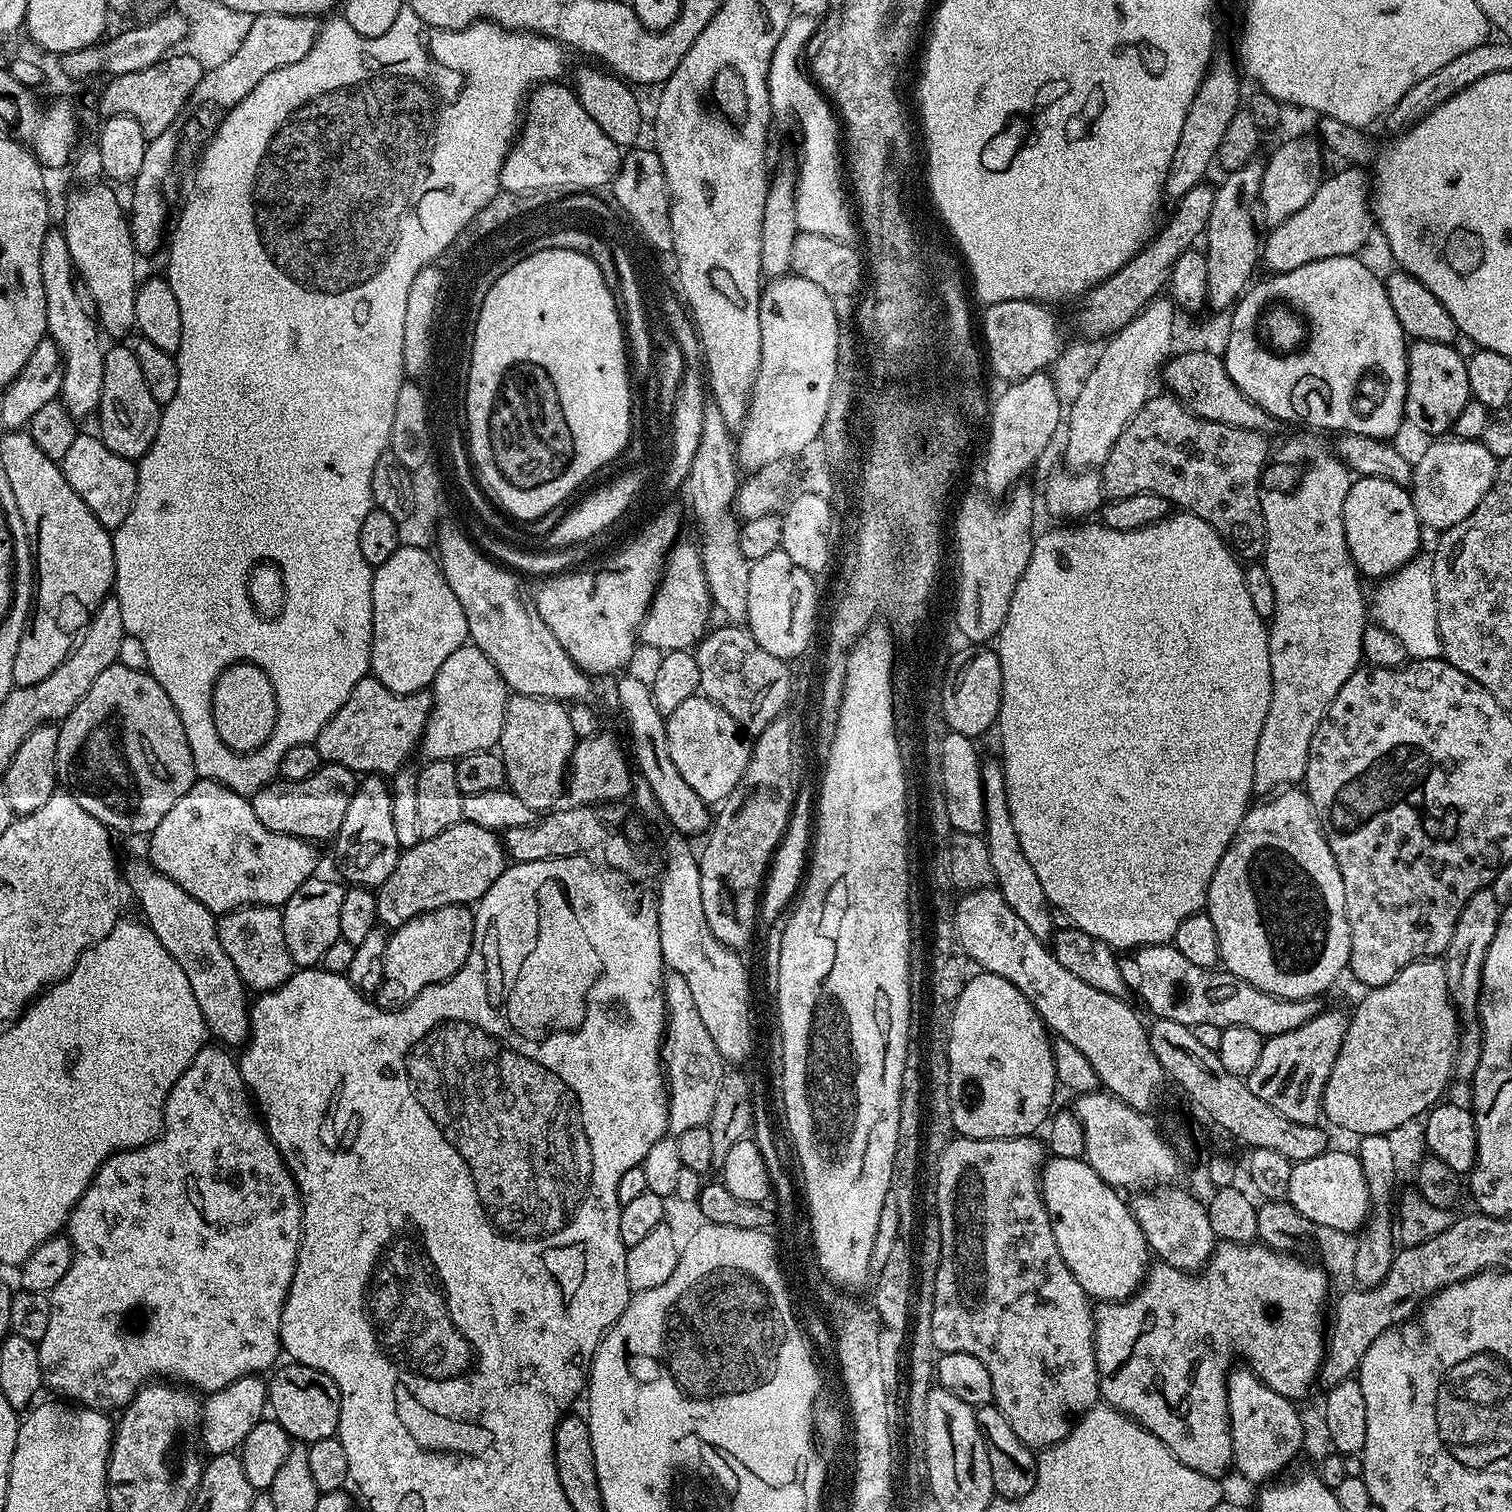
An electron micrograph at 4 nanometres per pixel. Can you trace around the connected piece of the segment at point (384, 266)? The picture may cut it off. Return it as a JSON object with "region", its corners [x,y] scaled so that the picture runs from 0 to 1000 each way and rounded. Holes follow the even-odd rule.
{"region":[[[268,4],[268,5],[267,5],[267,5],[265,5],[265,6],[265,6],[265,9],[264,9],[264,9],[263,9],[263,12],[261,12],[261,17],[258,17],[258,20],[255,20],[255,22],[253,22],[253,23],[252,23],[252,24],[251,24],[251,24],[250,24],[250,25],[242,25],[242,24],[241,24],[241,24],[240,24],[240,23],[239,23],[239,22],[237,22],[237,20],[234,20],[234,17],[231,17],[231,17],[231,17],[231,16],[230,16],[230,15],[229,15],[229,15],[228,15],[228,13],[228,13],[228,13],[227,13],[227,12],[222,12],[222,13],[220,13],[220,14],[218,14],[218,15],[218,15],[218,16],[217,16],[217,17],[216,17],[216,17],[215,17],[215,19],[214,19],[214,17],[214,17],[214,18],[212,18],[212,19],[212,19],[212,19],[211,19],[211,21],[210,21],[210,22],[209,22],[209,27],[208,27],[208,28],[208,28],[208,30],[207,30],[207,31],[206,31],[206,32],[206,32],[206,33],[205,33],[205,36],[202,36],[202,38],[200,38],[200,41],[194,41],[194,42],[194,42],[194,42],[192,42],[192,43],[192,43],[192,44],[187,44],[187,46],[181,46],[181,47],[181,47],[181,48],[179,48],[179,48],[179,48],[179,49],[176,49],[176,52],[173,52],[173,54],[171,54],[171,57],[168,57],[168,60],[165,60],[165,62],[163,62],[163,65],[160,65],[160,67],[157,67],[157,68],[157,68],[157,69],[155,69],[155,69],[155,69],[155,71],[153,71],[153,71],[151,71],[151,72],[150,72],[150,73],[149,73],[149,74],[148,74],[148,75],[147,75],[147,77],[147,77],[147,79],[146,79],[146,79],[146,79],[146,80],[145,80],[145,82],[144,82],[144,87],[144,87],[144,87],[143,87],[143,88],[142,88],[142,89],[141,89],[141,91],[140,91],[140,92],[140,92],[140,93],[138,93],[138,93],[138,93],[138,95],[137,95],[137,95],[136,95],[136,96],[135,96],[135,97],[134,97],[134,99],[134,99],[134,103],[135,103],[135,104],[134,104],[134,104],[133,104],[133,106],[132,106],[132,109],[131,109],[131,110],[130,110],[130,111],[130,111],[130,117],[128,117],[128,118],[128,118],[128,119],[127,119],[127,125],[126,125],[126,126],[125,126],[125,127],[124,127],[124,130],[123,130],[123,131],[122,131],[122,132],[122,132],[122,138],[120,138],[120,139],[120,139],[120,140],[119,140],[119,144],[118,144],[118,144],[117,144],[117,146],[116,146],[116,144],[116,144],[116,146],[115,146],[115,153],[114,153],[114,153],[114,153],[114,154],[113,154],[113,156],[112,156],[112,161],[112,161],[112,161],[111,161],[111,162],[110,162],[110,164],[111,164],[111,163],[112,163],[112,164],[111,164],[111,180],[110,180],[110,179],[110,179],[110,185],[110,185],[110,187],[111,187],[111,188],[112,188],[112,189],[112,189],[112,192],[115,192],[115,197],[118,197],[118,205],[118,205],[118,206],[119,206],[119,207],[120,207],[120,226],[120,226],[120,227],[119,227],[119,231],[118,231],[118,231],[117,231],[117,232],[116,232],[116,233],[116,233],[116,234],[115,234],[115,235],[116,235],[116,236],[116,236],[116,241],[117,241],[117,242],[118,242],[118,259],[117,259],[117,259],[116,259],[116,261],[115,261],[115,263],[114,263],[114,264],[114,264],[114,265],[113,265],[113,266],[112,266],[112,267],[111,267],[111,267],[110,267],[110,268],[108,268],[108,270],[107,270],[107,272],[106,272],[106,273],[106,273],[106,281],[105,281],[105,282],[104,282],[104,287],[104,287],[104,288],[103,288],[103,289],[103,289],[103,290],[102,290],[102,292],[101,292],[101,293],[101,293],[101,294],[100,294],[100,295],[99,295],[99,298],[99,298],[99,298],[98,298],[98,299],[97,299],[97,300],[97,300],[97,301],[96,301],[96,302],[95,302],[95,302],[94,302],[94,304],[93,304],[93,304],[92,304],[92,306],[91,306],[91,309],[91,309],[91,310],[90,310],[90,329],[89,329],[89,329],[89,329],[89,335],[86,335],[86,340],[83,340],[83,345],[81,345],[81,348],[78,348],[78,349],[77,349],[77,349],[77,349],[77,350],[76,350],[76,351],[75,351],[75,351],[75,351],[75,352],[74,352],[74,360],[75,360],[75,361],[75,361],[75,374],[76,374],[76,375],[77,375],[77,382],[76,382],[76,384],[75,384],[75,394],[76,394],[76,395],[77,395],[77,397],[77,397],[77,398],[78,398],[78,401],[81,401],[81,411],[81,411],[81,412],[82,412],[82,417],[83,417],[83,419],[84,419],[84,420],[86,420],[86,421],[88,421],[88,421],[89,421],[89,422],[91,422],[91,425],[94,425],[94,427],[95,427],[95,428],[95,428],[95,429],[96,429],[96,430],[97,430],[97,438],[97,438],[97,438],[98,438],[98,444],[99,444],[99,444],[100,444],[100,445],[101,445],[101,447],[101,447],[101,448],[102,448],[102,449],[103,449],[103,450],[104,450],[104,451],[104,451],[104,454],[107,454],[107,456],[110,456],[110,462],[112,462],[112,464],[115,464],[115,470],[118,470],[118,475],[120,475],[120,483],[123,483],[123,491],[124,491],[124,493],[125,493],[125,493],[126,493],[126,501],[128,501],[128,507],[129,507],[129,507],[130,507],[130,512],[130,512],[130,514],[132,514],[132,515],[133,515],[133,516],[141,516],[141,517],[142,517],[142,517],[144,517],[144,518],[145,518],[145,519],[149,519],[149,520],[149,520],[149,521],[151,521],[151,521],[151,521],[151,522],[152,522],[152,522],[155,522],[155,523],[155,523],[155,524],[156,524],[156,524],[157,524],[157,525],[158,525],[158,526],[160,526],[160,527],[162,527],[162,528],[166,528],[166,527],[167,527],[167,526],[167,526],[167,525],[168,525],[168,524],[169,524],[169,523],[171,523],[171,522],[171,522],[171,521],[175,521],[175,521],[176,521],[176,519],[177,519],[177,519],[179,519],[179,518],[180,518],[180,517],[181,517],[181,516],[182,516],[182,515],[183,515],[183,513],[184,513],[184,511],[185,511],[185,509],[185,509],[185,505],[186,505],[186,504],[187,504],[187,502],[188,502],[188,501],[189,501],[189,497],[190,497],[190,497],[190,497],[190,496],[192,496],[192,495],[192,495],[192,494],[193,494],[193,493],[200,493],[200,493],[200,493],[200,492],[206,492],[206,491],[207,491],[207,491],[208,491],[208,490],[209,490],[209,489],[210,489],[210,488],[210,488],[210,485],[211,485],[211,485],[212,485],[212,483],[212,483],[212,483],[213,483],[213,480],[216,480],[216,478],[218,478],[218,475],[221,475],[221,472],[224,472],[224,470],[226,470],[226,467],[227,467],[227,466],[228,466],[228,465],[228,465],[228,464],[229,464],[229,462],[231,462],[231,459],[232,459],[232,458],[233,458],[233,457],[233,457],[233,456],[234,456],[234,454],[237,454],[237,451],[237,451],[237,450],[238,450],[238,449],[239,449],[239,448],[240,448],[240,447],[242,447],[242,446],[244,446],[244,444],[245,444],[245,440],[245,440],[245,438],[246,438],[246,379],[247,379],[247,378],[247,378],[247,376],[247,376],[247,375],[246,375],[246,374],[245,374],[245,373],[243,373],[243,372],[243,372],[243,372],[242,372],[242,369],[239,369],[239,363],[238,363],[238,362],[237,362],[237,361],[237,361],[237,353],[237,353],[237,353],[238,353],[238,351],[239,351],[239,351],[239,351],[239,345],[242,345],[242,340],[245,340],[245,339],[245,339],[245,339],[246,339],[246,337],[247,337],[247,335],[247,335],[247,334],[247,334],[247,333],[246,333],[246,317],[247,317],[247,316],[247,316],[247,306],[250,306],[250,303],[251,303],[251,302],[251,302],[251,302],[252,302],[252,300],[253,300],[253,300],[253,300],[253,299],[256,299],[256,298],[257,298],[257,296],[257,296],[257,293],[257,293],[257,292],[258,292],[258,282],[261,282],[261,266],[263,266],[263,258],[264,258],[264,257],[265,257],[265,255],[265,255],[265,254],[267,254],[267,253],[268,253],[268,251],[269,251],[269,247],[268,247],[268,245],[267,245],[267,237],[267,237],[267,237],[266,237],[266,218],[267,218],[267,217],[268,217],[268,216],[269,216],[269,197],[271,197],[271,189],[274,189],[274,184],[276,184],[276,181],[277,181],[277,181],[278,181],[278,179],[278,179],[278,179],[279,179],[279,178],[280,178],[280,177],[281,177],[281,176],[282,176],[282,175],[283,175],[283,175],[282,175],[282,174],[283,174],[283,173],[284,173],[284,172],[286,172],[286,171],[287,171],[287,171],[288,171],[288,171],[290,171],[290,170],[290,170],[290,169],[291,169],[291,167],[292,167],[292,166],[292,166],[292,163],[293,163],[293,161],[294,161],[294,161],[295,161],[295,159],[296,159],[296,158],[297,158],[297,157],[298,157],[298,157],[299,157],[299,155],[300,155],[300,155],[300,155],[300,152],[304,152],[304,151],[304,151],[304,148],[306,148],[306,149],[307,149],[307,147],[308,147],[308,147],[311,147],[311,146],[312,146],[312,146],[311,146],[311,144],[312,144],[312,143],[313,143],[313,141],[314,141],[314,140],[315,140],[315,138],[317,138],[317,135],[320,135],[320,132],[321,132],[321,130],[322,130],[322,130],[325,130],[325,124],[327,124],[327,118],[327,118],[327,117],[329,117],[329,116],[329,116],[329,115],[330,115],[330,114],[331,114],[331,113],[331,113],[331,112],[332,112],[332,110],[333,110],[333,109],[333,109],[333,104],[334,104],[334,104],[335,104],[335,103],[336,103],[336,100],[337,100],[337,99],[338,99],[338,98],[339,98],[339,97],[339,97],[339,95],[340,95],[340,93],[341,93],[341,92],[341,92],[341,91],[342,91],[342,89],[343,89],[343,85],[343,85],[343,84],[344,84],[344,83],[345,83],[345,81],[345,81],[345,75],[346,75],[346,73],[347,73],[347,72],[347,72],[347,71],[348,71],[348,67],[349,67],[349,65],[349,65],[349,64],[350,64],[350,63],[351,63],[351,62],[351,62],[351,60],[352,60],[352,59],[353,59],[353,58],[353,58],[353,57],[354,57],[354,56],[356,56],[356,56],[358,56],[358,55],[360,55],[360,54],[368,54],[368,54],[370,54],[370,53],[370,53],[370,52],[371,52],[371,51],[372,51],[372,50],[370,50],[370,50],[372,50],[372,49],[372,49],[372,48],[373,48],[373,34],[374,34],[374,32],[373,32],[373,32],[372,32],[372,31],[371,31],[371,30],[370,30],[370,29],[369,29],[369,28],[368,28],[368,28],[368,28],[368,27],[366,27],[366,26],[365,26],[365,26],[364,26],[364,24],[362,24],[362,24],[356,24],[356,23],[354,23],[354,22],[353,22],[353,21],[342,21],[342,21],[341,21],[341,20],[339,20],[339,19],[338,19],[338,19],[333,19],[333,18],[332,18],[332,17],[331,17],[331,16],[327,16],[327,15],[325,15],[325,15],[318,15],[318,15],[317,15],[317,16],[312,16],[312,17],[311,17],[311,18],[310,18],[310,19],[306,19],[306,19],[306,19],[306,20],[290,20],[290,19],[289,19],[289,19],[288,19],[288,18],[287,18],[287,17],[282,17],[282,15],[279,15],[279,12],[276,12],[276,9],[274,9],[274,7],[273,7],[273,6],[272,6],[272,5],[271,5],[271,5],[269,5],[269,4]],[[160,438],[163,438],[163,439],[170,439],[170,440],[171,440],[171,441],[171,441],[171,442],[172,442],[172,442],[173,442],[173,443],[174,443],[174,444],[175,444],[175,445],[175,445],[175,446],[176,446],[176,448],[179,448],[179,454],[181,454],[181,462],[182,462],[182,462],[183,462],[183,477],[182,477],[182,478],[181,478],[181,483],[181,483],[181,483],[180,483],[180,485],[179,485],[179,485],[179,485],[179,488],[178,488],[178,489],[177,489],[177,490],[176,490],[176,491],[175,491],[175,492],[174,492],[174,493],[173,493],[173,495],[172,495],[172,495],[171,495],[171,497],[170,497],[170,497],[163,497],[163,498],[161,498],[161,497],[155,497],[155,497],[155,497],[155,496],[152,496],[152,493],[149,493],[149,491],[147,491],[147,488],[144,488],[144,480],[142,480],[142,472],[141,472],[141,472],[140,472],[140,457],[141,457],[141,456],[142,456],[142,451],[142,451],[142,450],[143,450],[143,450],[144,450],[144,448],[145,448],[145,447],[146,447],[146,446],[146,446],[146,446],[147,446],[147,443],[149,443],[149,442],[150,442],[150,442],[151,442],[151,441],[151,441],[151,440],[153,440],[153,439],[160,439]]]}

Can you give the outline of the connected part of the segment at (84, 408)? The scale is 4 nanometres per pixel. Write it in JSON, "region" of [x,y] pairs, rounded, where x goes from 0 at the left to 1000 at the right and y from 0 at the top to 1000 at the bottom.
{"region":[[[32,150],[30,157],[28,157],[26,163],[26,175],[28,176],[28,192],[30,194],[30,216],[31,222],[38,229],[40,235],[42,237],[42,249],[40,256],[40,262],[44,271],[47,274],[48,277],[53,279],[55,275],[58,275],[64,272],[67,263],[67,242],[69,241],[69,228],[66,228],[67,218],[64,212],[57,205],[54,205],[54,200],[52,197],[50,191],[52,183],[50,177],[46,171],[46,163],[44,163],[44,157],[39,150]]]}

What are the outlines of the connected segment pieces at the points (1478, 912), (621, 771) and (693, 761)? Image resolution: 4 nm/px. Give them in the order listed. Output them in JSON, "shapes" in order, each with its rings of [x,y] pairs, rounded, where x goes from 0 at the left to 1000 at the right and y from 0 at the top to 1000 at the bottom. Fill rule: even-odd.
{"shapes":[[[[986,587],[978,589],[978,591],[975,591],[975,594],[972,594],[972,597],[970,597],[970,599],[967,599],[967,604],[964,604],[964,612],[962,612],[962,620],[959,620],[959,626],[955,629],[954,633],[954,637],[956,642],[958,659],[960,661],[960,666],[967,675],[962,707],[964,712],[974,712],[979,702],[980,690],[980,681],[978,674],[980,658],[979,647],[981,641],[983,628],[985,628],[985,623],[988,623],[988,615],[992,609],[993,603],[993,599],[991,597],[991,594],[988,594]],[[967,674],[968,674],[968,677]]],[[[401,483],[382,489],[374,514],[374,526],[381,533],[401,533],[413,528],[419,521],[419,508],[416,498]]],[[[461,459],[454,462],[454,464],[451,464],[451,467],[446,470],[446,472],[440,474],[440,488],[443,491],[443,502],[446,503],[446,507],[448,507],[448,512],[451,512],[451,515],[454,515],[454,518],[459,522],[459,525],[462,525],[462,528],[464,528],[469,533],[474,533],[481,529],[488,520],[496,499],[495,490],[492,490],[493,485],[485,478],[485,475],[483,475],[480,470],[478,470],[464,459]]]]}

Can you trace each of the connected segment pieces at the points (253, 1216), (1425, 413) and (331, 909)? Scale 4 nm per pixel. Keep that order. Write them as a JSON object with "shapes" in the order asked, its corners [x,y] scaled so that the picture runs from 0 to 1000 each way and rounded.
{"shapes":[[[[140,692],[131,694],[128,702],[126,702],[120,713],[115,716],[108,732],[107,753],[100,754],[93,759],[84,759],[83,762],[76,762],[72,765],[50,796],[50,800],[45,804],[44,817],[48,822],[46,840],[44,840],[44,845],[41,845],[38,851],[33,853],[33,877],[30,877],[30,885],[25,888],[25,891],[29,915],[40,923],[38,924],[48,929],[65,931],[69,935],[73,935],[73,931],[81,933],[90,924],[91,919],[104,911],[128,917],[135,922],[144,921],[152,917],[152,914],[157,914],[157,911],[177,908],[183,901],[183,896],[186,896],[187,866],[198,829],[198,788],[196,786],[196,780],[190,776],[183,756],[179,753],[174,740],[171,739],[170,733],[161,718],[157,699],[147,692]]],[[[934,225],[931,228],[931,249],[930,250],[929,274],[932,281],[934,280],[938,285],[942,286],[944,290],[954,289],[962,284],[964,274],[967,274],[970,266],[972,264],[974,264],[974,259],[972,258],[971,239],[962,233],[961,228],[939,225]]],[[[207,581],[200,583],[197,589],[187,599],[188,606],[187,615],[189,618],[189,628],[192,628],[194,638],[205,640],[214,636],[216,628],[225,621],[226,610],[226,594],[229,589],[227,584],[222,585],[220,582]]]]}

